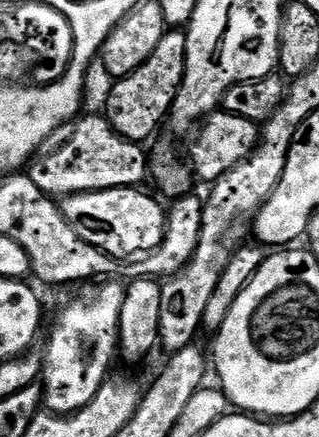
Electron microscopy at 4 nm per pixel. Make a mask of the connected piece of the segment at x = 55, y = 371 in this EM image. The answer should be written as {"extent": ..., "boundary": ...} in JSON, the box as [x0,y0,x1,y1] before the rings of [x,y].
{"extent":[41,280,125,414],"boundary":[[[115,280],[99,284],[104,286],[97,287],[88,298],[69,303],[60,312],[47,338],[47,347],[41,350],[43,406],[50,413],[75,414],[85,408],[112,373],[111,361],[117,358],[119,345],[119,316],[125,300],[125,286],[122,281],[111,281]]]}

